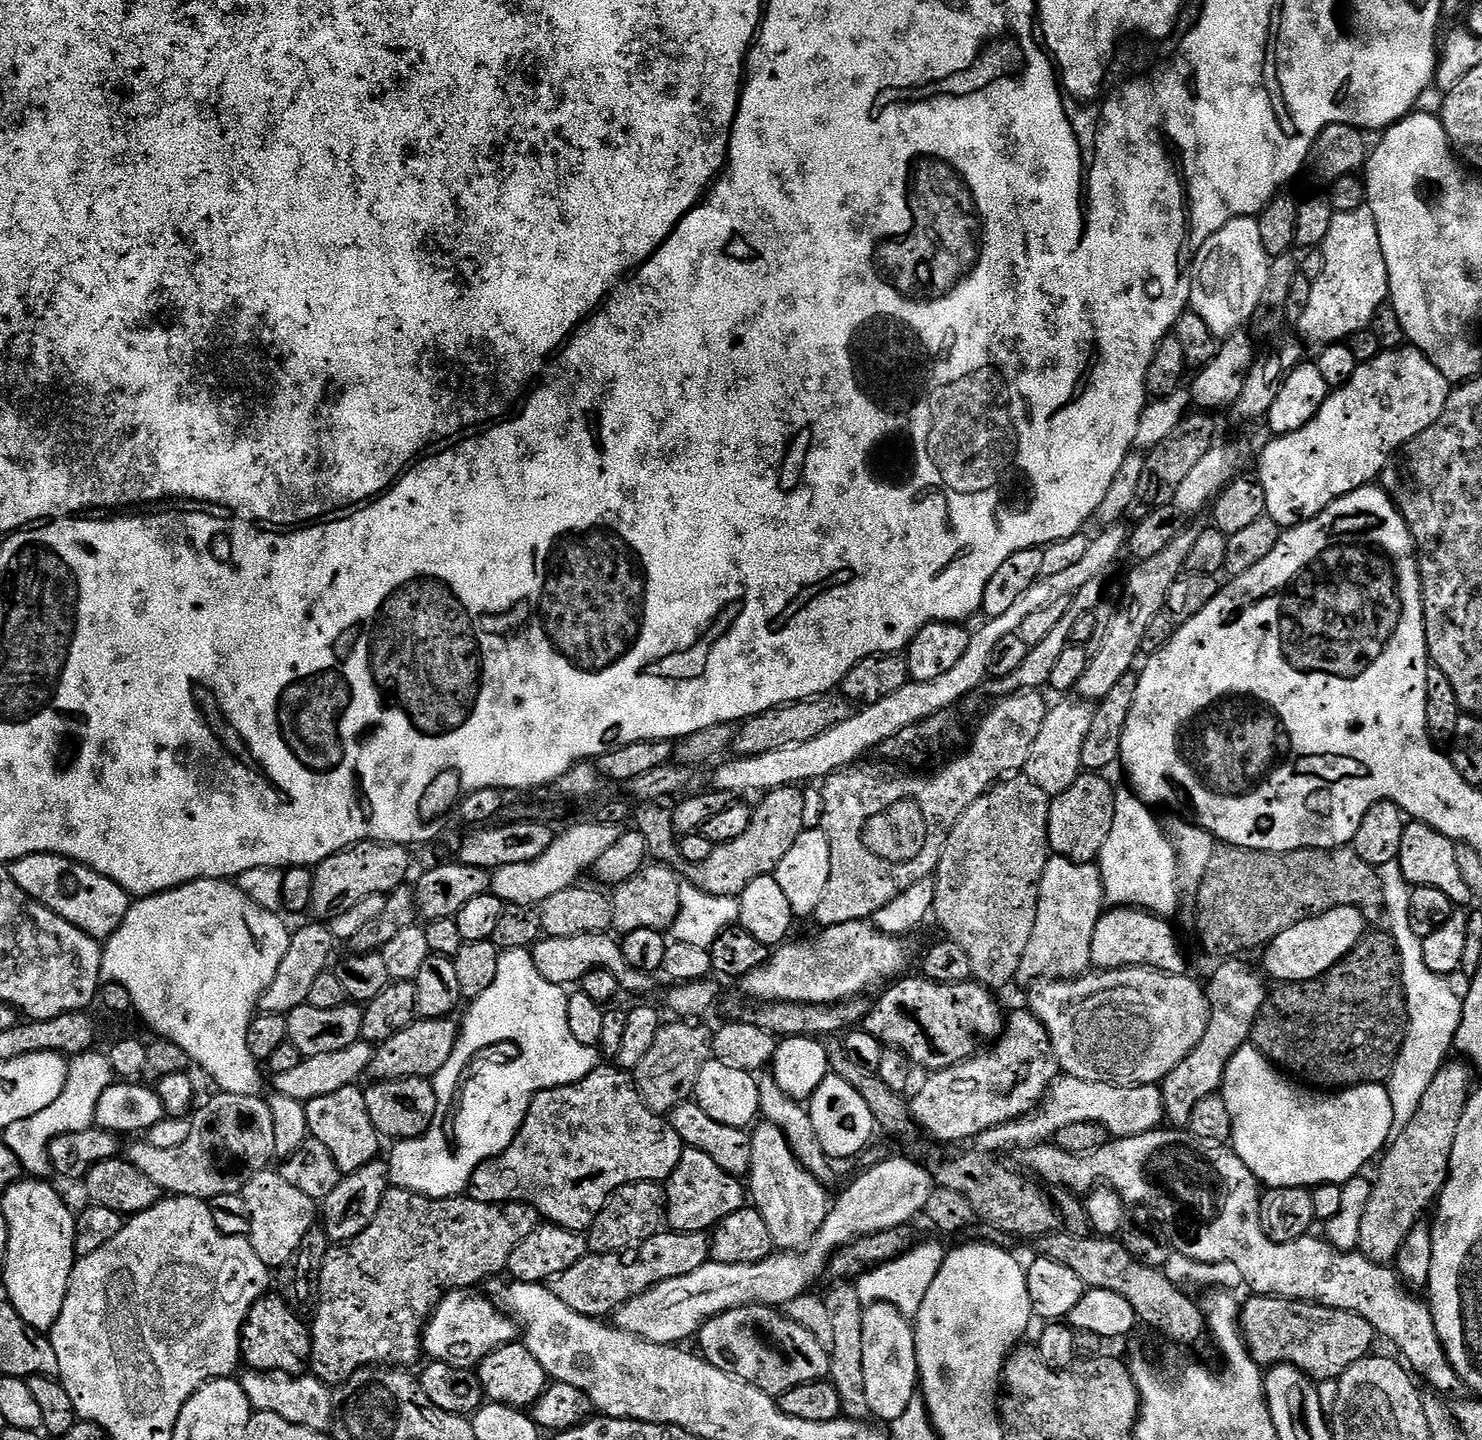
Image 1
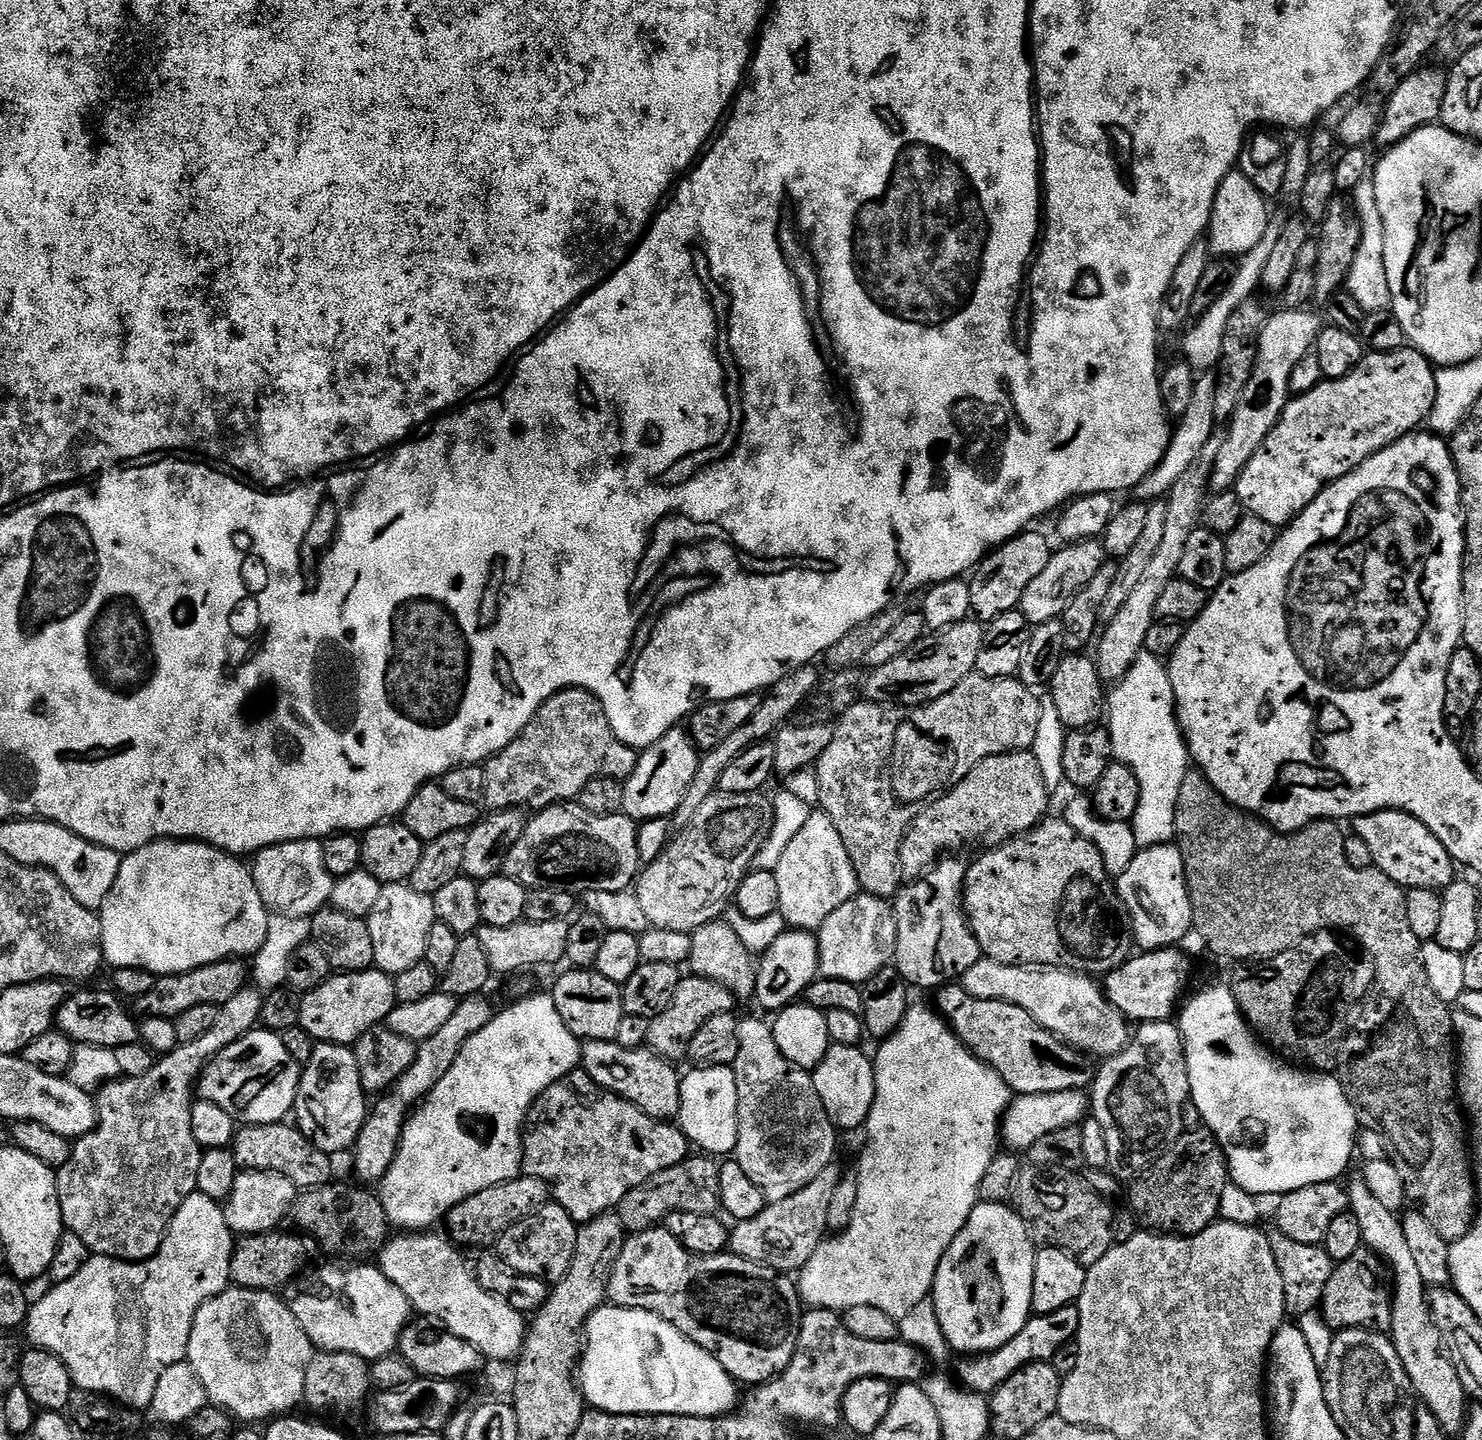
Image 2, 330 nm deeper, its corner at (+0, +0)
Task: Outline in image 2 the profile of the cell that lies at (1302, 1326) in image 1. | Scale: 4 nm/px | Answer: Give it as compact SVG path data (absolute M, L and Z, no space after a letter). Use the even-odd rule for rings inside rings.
M1361 1250L1346 1262L1336 1264L1332 1277L1326 1284L1319 1311L1333 1330L1366 1328L1370 1332L1387 1333L1392 1326L1392 1298L1390 1288L1380 1277L1382 1261L1368 1250Z

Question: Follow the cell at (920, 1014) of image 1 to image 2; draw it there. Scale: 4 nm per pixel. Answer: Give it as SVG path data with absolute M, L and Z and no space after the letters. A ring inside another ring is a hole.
M956 982L939 989L937 996L940 997L934 1001L935 1007L940 1015L948 1021L948 1027L983 1064L989 1064L1003 1078L1006 1086L1012 1089L1016 1096L1078 1092L1087 1089L1095 1080L1097 1061L1076 1048L1071 1048L1050 1030L1046 1030L1038 1022L1034 1022L1034 1018L1030 1018L1030 1014L1026 1014L1026 1010L1001 1000L987 1000L972 996Z

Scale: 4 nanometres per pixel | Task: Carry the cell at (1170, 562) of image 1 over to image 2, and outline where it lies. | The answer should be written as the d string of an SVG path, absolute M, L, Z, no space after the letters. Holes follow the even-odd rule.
M1284 308L1280 312L1273 311L1269 315L1266 326L1260 331L1258 342L1258 358L1254 366L1254 374L1250 374L1250 382L1246 382L1246 390L1242 390L1242 398L1227 421L1228 433L1219 441L1220 449L1212 467L1210 488L1213 493L1230 492L1235 489L1236 479L1241 470L1254 458L1254 454L1264 444L1264 439L1274 430L1284 413L1284 407L1293 395L1290 390L1290 374L1294 374L1294 366L1302 362L1302 358L1315 349L1316 340L1320 336L1322 320L1308 308Z

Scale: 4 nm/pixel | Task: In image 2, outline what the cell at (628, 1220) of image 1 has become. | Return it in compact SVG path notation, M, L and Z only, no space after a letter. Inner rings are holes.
M692 1154L678 1162L678 1166L646 1178L642 1186L634 1186L634 1190L622 1198L618 1215L625 1229L635 1234L663 1225L664 1219L675 1212L711 1216L720 1211L720 1164L707 1155Z

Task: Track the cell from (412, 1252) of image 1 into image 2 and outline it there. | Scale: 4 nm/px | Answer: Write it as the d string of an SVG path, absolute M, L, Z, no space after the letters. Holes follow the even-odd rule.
M523 1174L515 1176L513 1180L507 1180L498 1186L478 1190L478 1194L466 1198L458 1206L451 1208L446 1217L449 1232L447 1235L457 1245L469 1244L469 1249L472 1250L487 1249L495 1245L500 1236L506 1234L506 1230L510 1230L510 1226L523 1220L529 1213L543 1208L549 1200L550 1193L546 1182Z

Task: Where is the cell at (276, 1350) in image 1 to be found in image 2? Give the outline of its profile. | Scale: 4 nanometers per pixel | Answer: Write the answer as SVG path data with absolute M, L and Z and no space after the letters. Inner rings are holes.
M277 1230L263 1232L257 1236L246 1236L235 1241L232 1250L231 1283L238 1288L256 1288L260 1292L276 1292L283 1284L288 1284L300 1268L308 1264L308 1256L318 1252L316 1240L307 1234L297 1234Z

